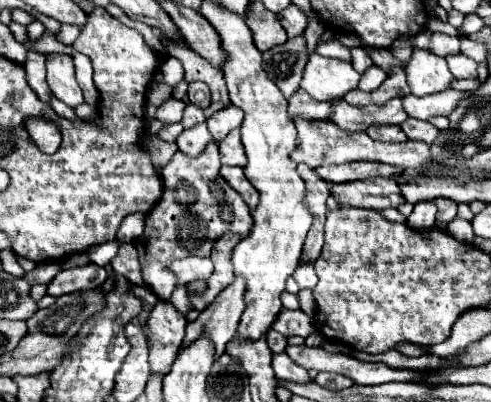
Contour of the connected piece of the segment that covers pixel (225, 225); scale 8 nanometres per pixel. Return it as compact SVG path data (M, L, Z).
M210 142L204 154L198 158L186 158L184 154L174 154L172 160L160 172L162 178L162 198L146 214L144 232L136 238L134 246L140 252L142 278L150 284L152 292L160 300L168 300L176 288L176 274L168 268L170 260L180 260L186 256L208 258L214 242L226 232L234 230L242 236L250 232L252 216L246 202L222 182L220 174L218 144Z

